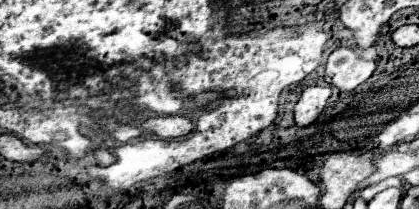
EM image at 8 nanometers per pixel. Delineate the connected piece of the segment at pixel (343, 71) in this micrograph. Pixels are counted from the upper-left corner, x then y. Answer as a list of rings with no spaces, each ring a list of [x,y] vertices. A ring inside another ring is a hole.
[[[340,47],[326,61],[324,81],[344,93],[352,93],[374,73],[374,69],[376,65],[372,61],[362,59],[354,49]]]

